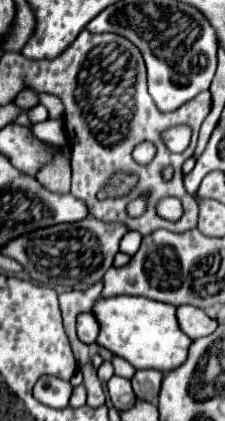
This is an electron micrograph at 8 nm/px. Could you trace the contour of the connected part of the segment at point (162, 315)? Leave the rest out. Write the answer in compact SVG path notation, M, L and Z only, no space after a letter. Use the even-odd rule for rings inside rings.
M100 297L92 307L92 315L100 325L100 333L94 343L108 349L116 357L126 359L130 365L134 365L134 369L158 369L166 373L170 369L176 369L186 359L190 347L190 339L178 329L174 313L176 307L156 303L146 297Z

